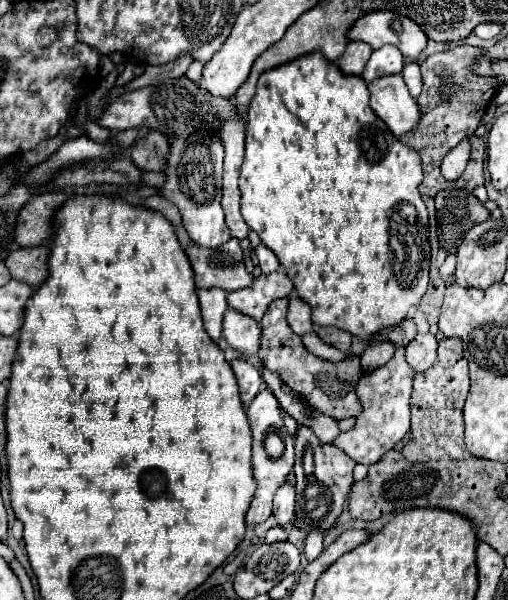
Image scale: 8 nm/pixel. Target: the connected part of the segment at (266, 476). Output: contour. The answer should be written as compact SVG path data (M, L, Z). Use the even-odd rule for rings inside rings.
M263 389L257 393L257 397L247 407L247 419L249 419L249 425L253 431L253 477L257 483L257 493L245 515L245 521L263 523L271 515L275 491L287 481L287 475L293 469L293 461L295 461L293 439L283 425L283 419L279 413L279 403L271 389Z

